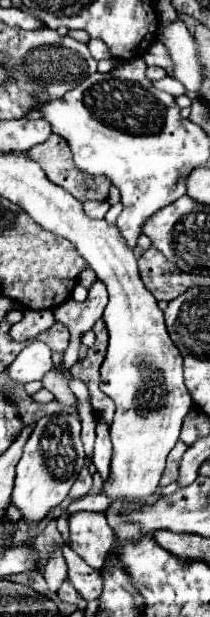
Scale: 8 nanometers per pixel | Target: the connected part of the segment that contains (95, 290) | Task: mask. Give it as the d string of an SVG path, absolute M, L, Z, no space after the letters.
M97 280L89 288L89 296L85 302L67 300L55 308L55 312L53 312L55 320L65 324L71 332L71 344L69 344L67 352L63 354L63 364L53 368L55 372L69 372L71 366L79 360L79 346L81 346L79 336L93 328L97 318L101 318L105 306L107 306L107 288L103 286L103 282Z

